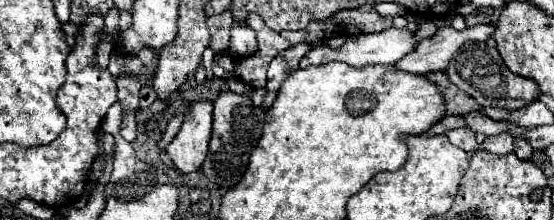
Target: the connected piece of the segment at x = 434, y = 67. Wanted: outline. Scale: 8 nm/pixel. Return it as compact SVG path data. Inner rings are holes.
M478 24L462 32L450 26L438 28L432 38L422 40L410 56L404 56L404 60L400 60L394 66L398 70L406 70L412 74L428 74L438 70L444 72L460 46L464 46L466 42L486 42L492 36L492 32L494 24Z

